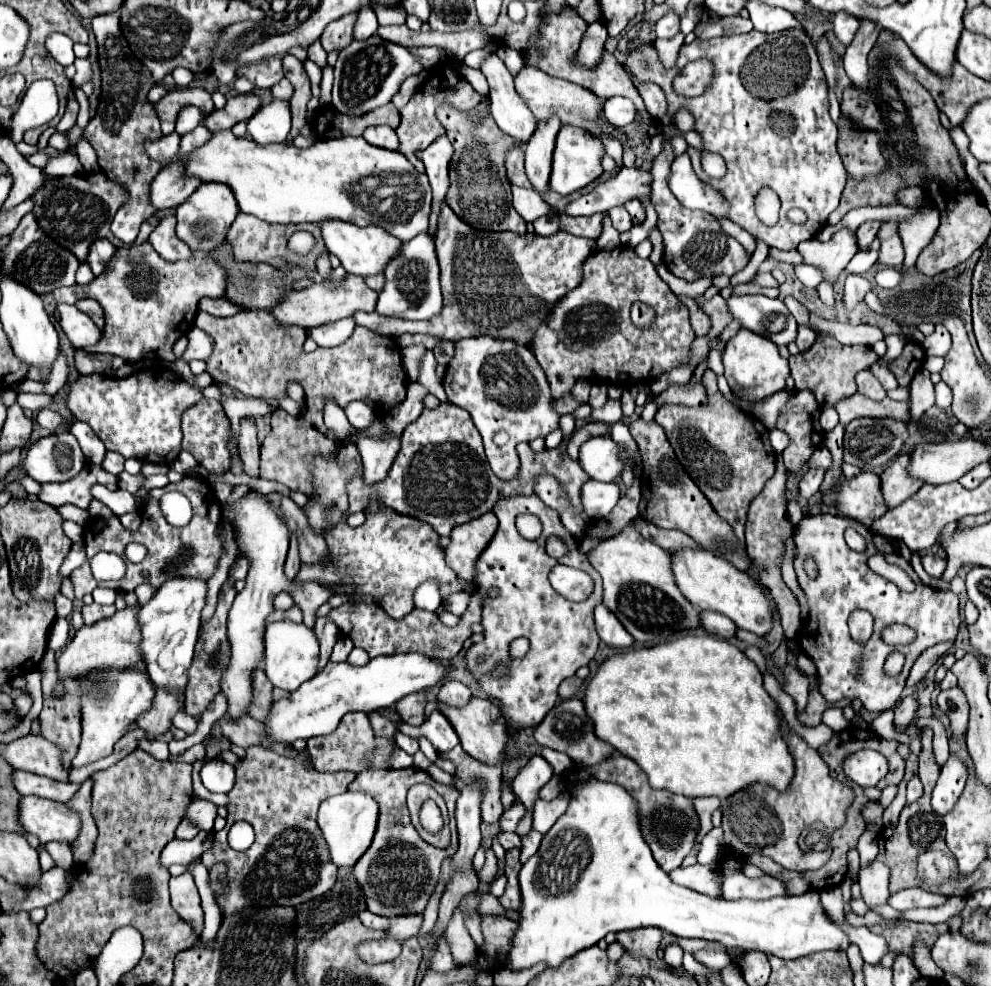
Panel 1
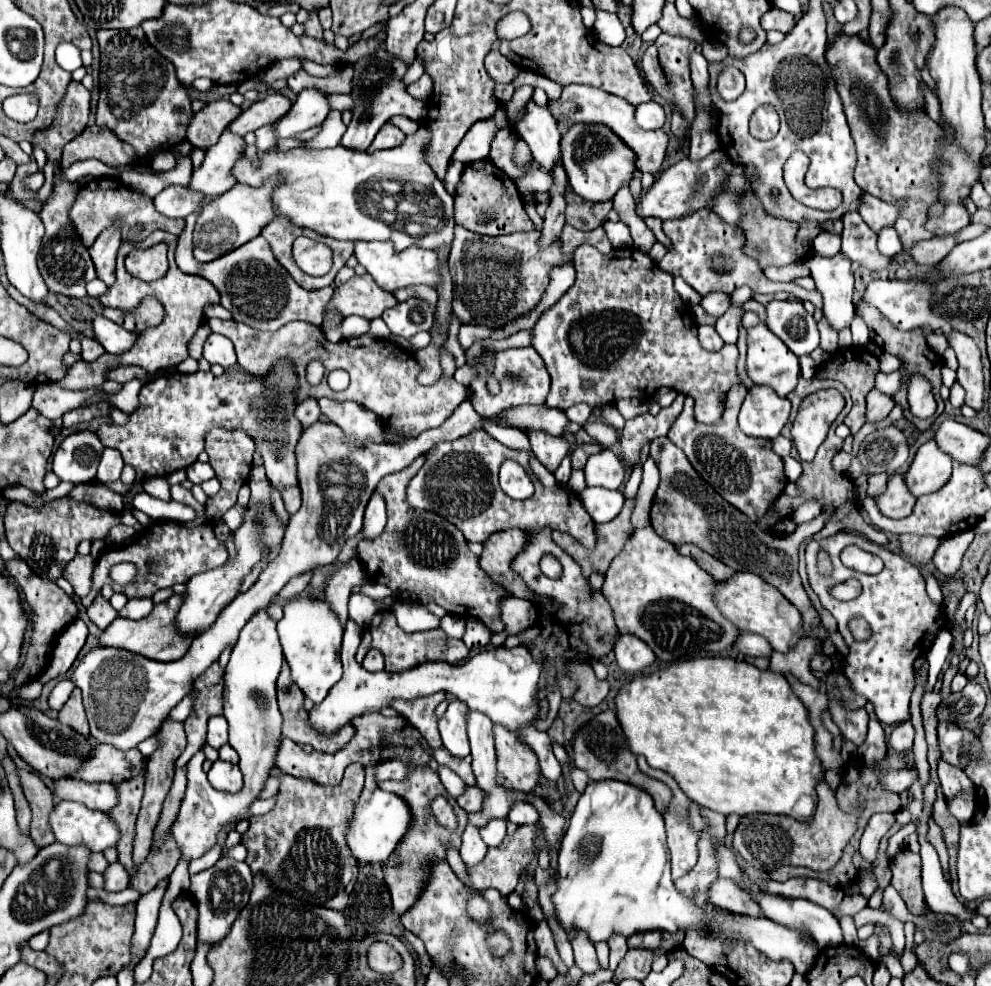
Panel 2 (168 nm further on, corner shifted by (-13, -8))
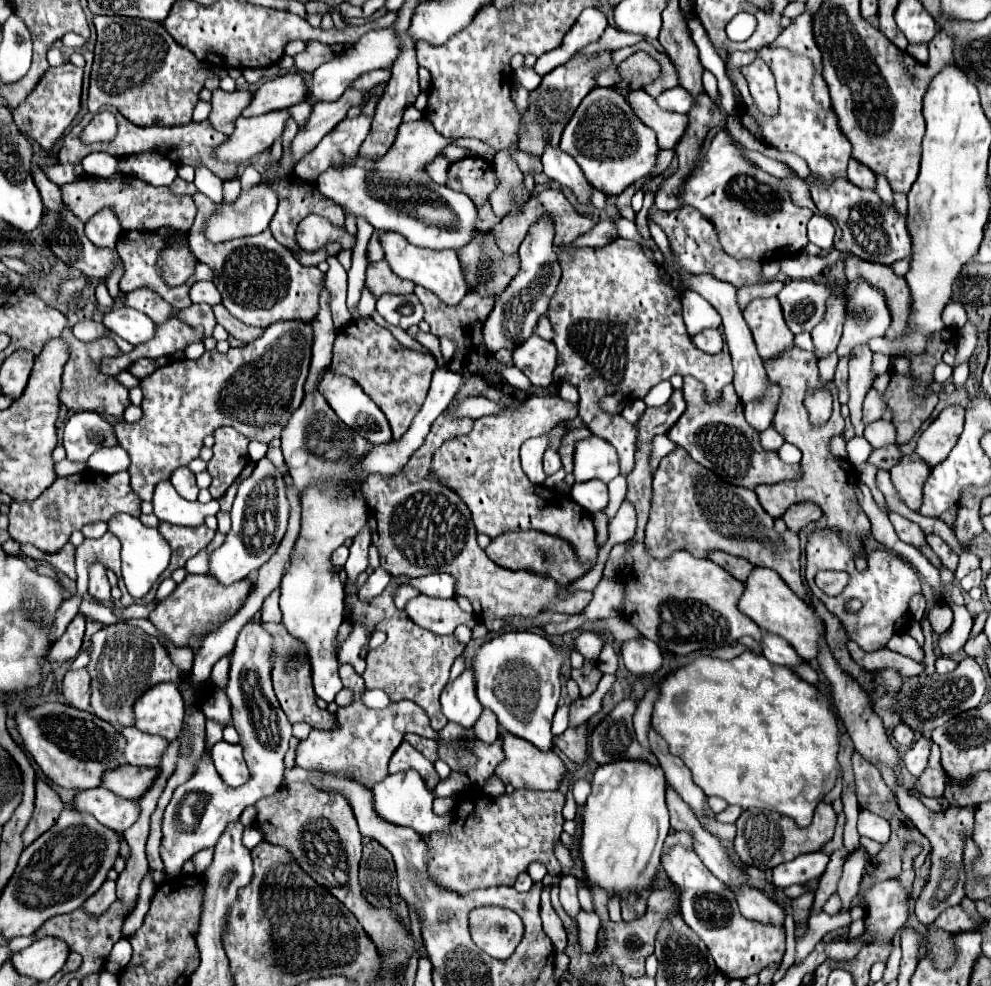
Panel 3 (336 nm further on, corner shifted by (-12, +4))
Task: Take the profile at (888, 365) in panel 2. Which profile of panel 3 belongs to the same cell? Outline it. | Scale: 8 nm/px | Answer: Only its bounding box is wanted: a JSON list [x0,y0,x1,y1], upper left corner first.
[873,354,889,376]

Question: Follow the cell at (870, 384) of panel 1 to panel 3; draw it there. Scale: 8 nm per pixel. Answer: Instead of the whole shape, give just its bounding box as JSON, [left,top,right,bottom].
[863,388,887,424]

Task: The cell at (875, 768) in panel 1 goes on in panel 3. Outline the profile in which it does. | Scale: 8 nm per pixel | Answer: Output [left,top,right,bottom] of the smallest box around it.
[903,736,931,776]

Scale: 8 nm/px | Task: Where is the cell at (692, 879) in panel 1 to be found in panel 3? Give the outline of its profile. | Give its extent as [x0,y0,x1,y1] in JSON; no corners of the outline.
[735,890,783,926]

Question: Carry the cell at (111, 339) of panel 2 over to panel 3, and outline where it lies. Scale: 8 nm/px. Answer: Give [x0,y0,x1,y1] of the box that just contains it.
[103,306,157,346]

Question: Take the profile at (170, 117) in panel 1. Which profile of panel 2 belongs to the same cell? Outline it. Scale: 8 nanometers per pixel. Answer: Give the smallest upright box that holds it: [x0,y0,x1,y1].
[186,100,240,148]

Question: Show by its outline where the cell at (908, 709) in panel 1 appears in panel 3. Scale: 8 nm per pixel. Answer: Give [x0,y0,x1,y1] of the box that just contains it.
[893,724,915,748]

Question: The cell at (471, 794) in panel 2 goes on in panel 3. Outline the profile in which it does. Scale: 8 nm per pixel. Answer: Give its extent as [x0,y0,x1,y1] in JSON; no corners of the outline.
[495,732,567,790]

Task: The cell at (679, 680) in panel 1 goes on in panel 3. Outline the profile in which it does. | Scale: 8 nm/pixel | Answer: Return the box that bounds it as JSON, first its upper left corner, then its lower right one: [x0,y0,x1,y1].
[651,650,840,828]

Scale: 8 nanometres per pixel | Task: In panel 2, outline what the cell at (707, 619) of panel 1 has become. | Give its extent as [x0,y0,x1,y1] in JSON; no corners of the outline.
[734,632,772,656]

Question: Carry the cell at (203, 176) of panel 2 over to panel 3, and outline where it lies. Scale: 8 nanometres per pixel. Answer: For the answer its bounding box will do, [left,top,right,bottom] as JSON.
[215,110,291,164]

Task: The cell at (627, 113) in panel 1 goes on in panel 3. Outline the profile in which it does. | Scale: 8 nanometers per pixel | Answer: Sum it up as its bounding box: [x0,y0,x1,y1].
[657,86,693,114]

